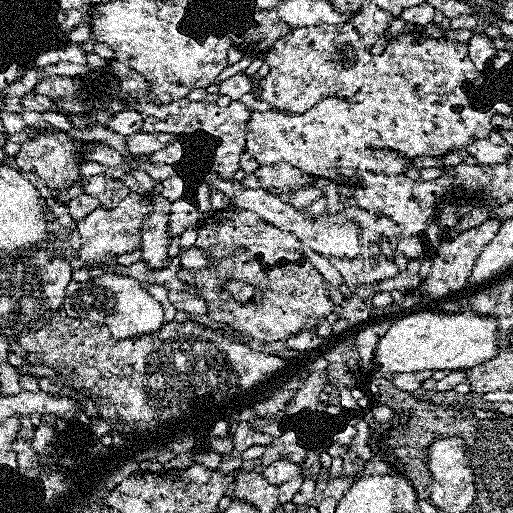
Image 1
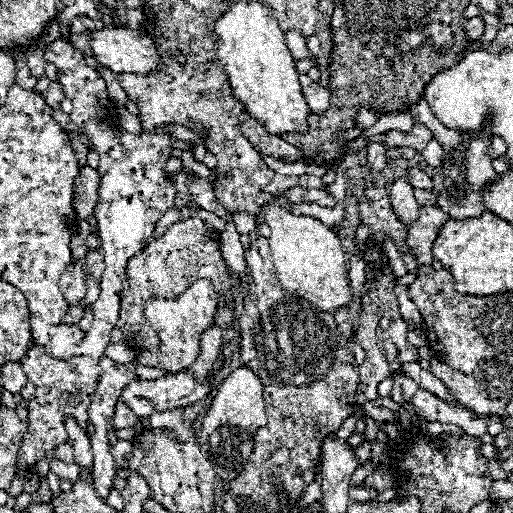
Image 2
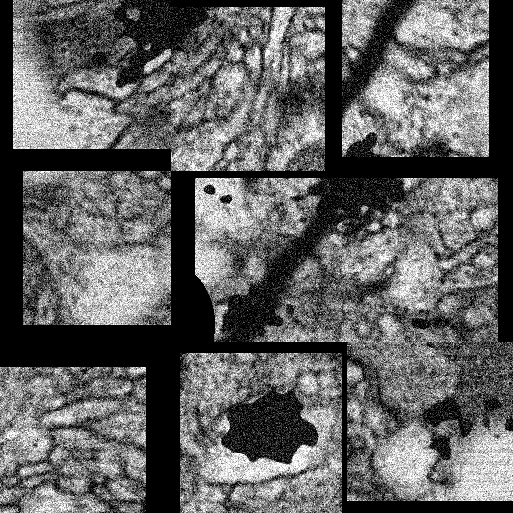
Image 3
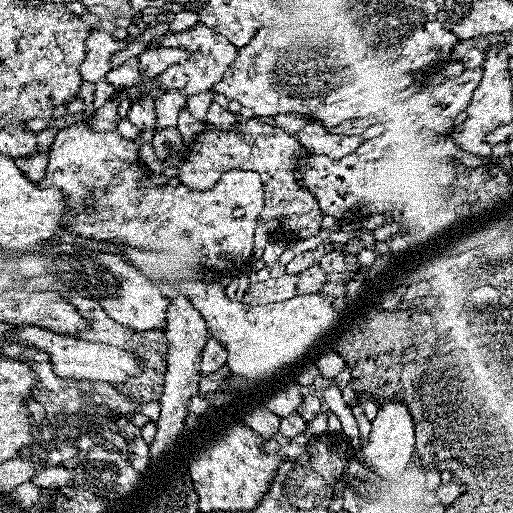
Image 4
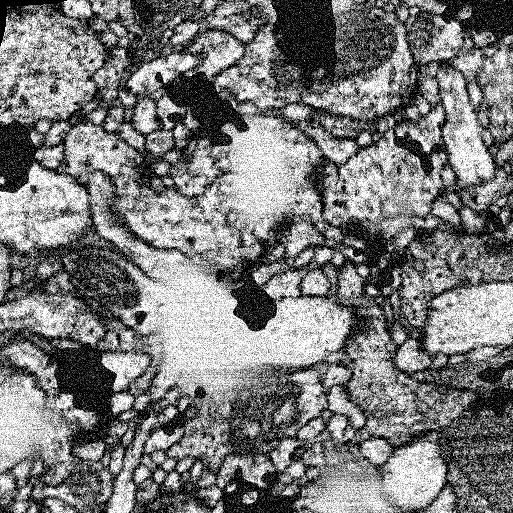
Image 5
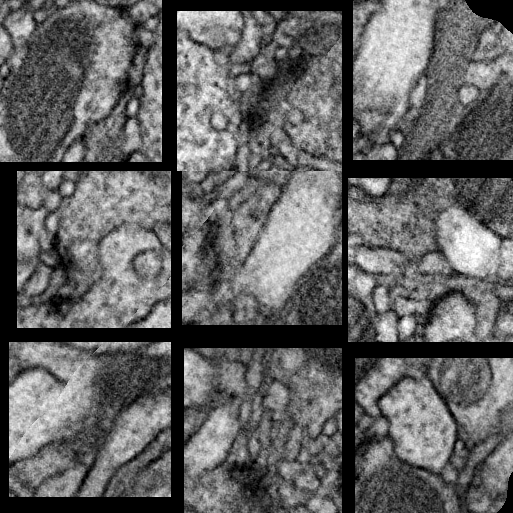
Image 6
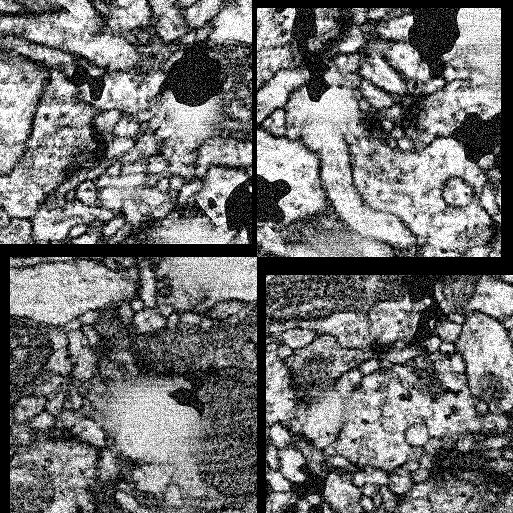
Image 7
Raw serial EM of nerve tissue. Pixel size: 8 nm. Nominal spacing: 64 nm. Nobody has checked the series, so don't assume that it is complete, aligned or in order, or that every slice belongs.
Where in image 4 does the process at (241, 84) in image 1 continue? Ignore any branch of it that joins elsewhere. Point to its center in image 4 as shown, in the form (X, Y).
(186, 21)

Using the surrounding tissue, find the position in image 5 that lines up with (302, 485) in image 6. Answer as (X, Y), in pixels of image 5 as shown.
(126, 476)

